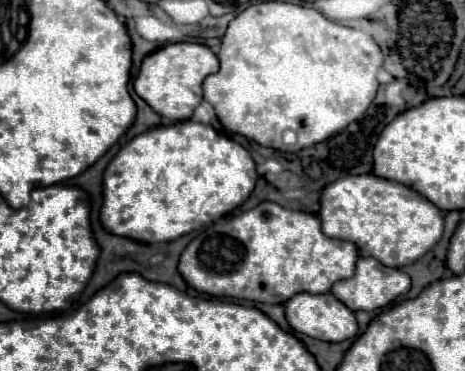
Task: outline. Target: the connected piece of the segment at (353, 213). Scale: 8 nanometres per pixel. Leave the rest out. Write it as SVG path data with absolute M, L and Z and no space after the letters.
M363 174L363 176L345 176L335 180L333 184L325 186L321 194L321 210L319 218L323 224L323 232L329 238L349 240L353 242L363 256L375 256L381 264L401 268L405 264L415 262L425 252L429 252L443 236L443 212L431 204L427 198L423 198L413 188L391 182L385 178L379 178L375 174Z

